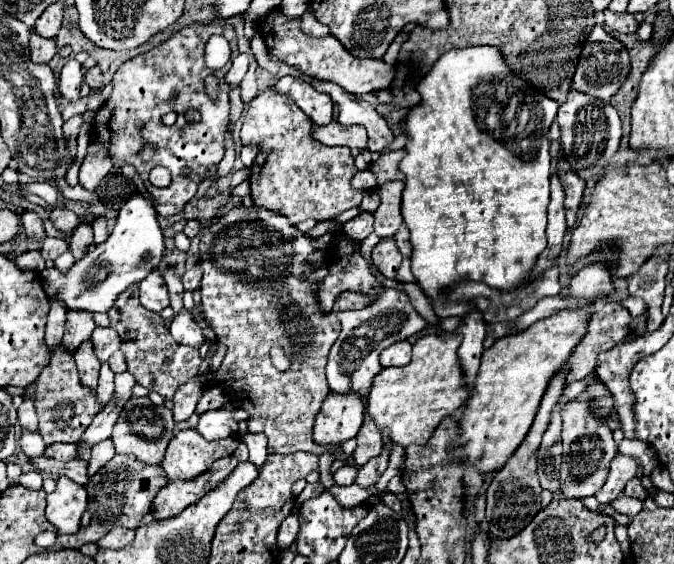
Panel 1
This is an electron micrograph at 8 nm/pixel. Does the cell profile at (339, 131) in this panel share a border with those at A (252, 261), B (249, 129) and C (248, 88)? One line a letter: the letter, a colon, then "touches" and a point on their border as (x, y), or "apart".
A: apart
B: touches (324, 143)
C: apart

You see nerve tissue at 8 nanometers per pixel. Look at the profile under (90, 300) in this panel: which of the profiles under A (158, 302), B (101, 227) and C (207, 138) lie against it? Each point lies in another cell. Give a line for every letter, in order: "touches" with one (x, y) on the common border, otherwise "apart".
A: touches (147, 274)
B: touches (105, 240)
C: touches (154, 208)

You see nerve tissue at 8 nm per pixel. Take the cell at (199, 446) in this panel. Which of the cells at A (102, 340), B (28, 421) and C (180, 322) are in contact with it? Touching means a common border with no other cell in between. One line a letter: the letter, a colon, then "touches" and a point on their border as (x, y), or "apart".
A: apart
B: apart
C: apart

